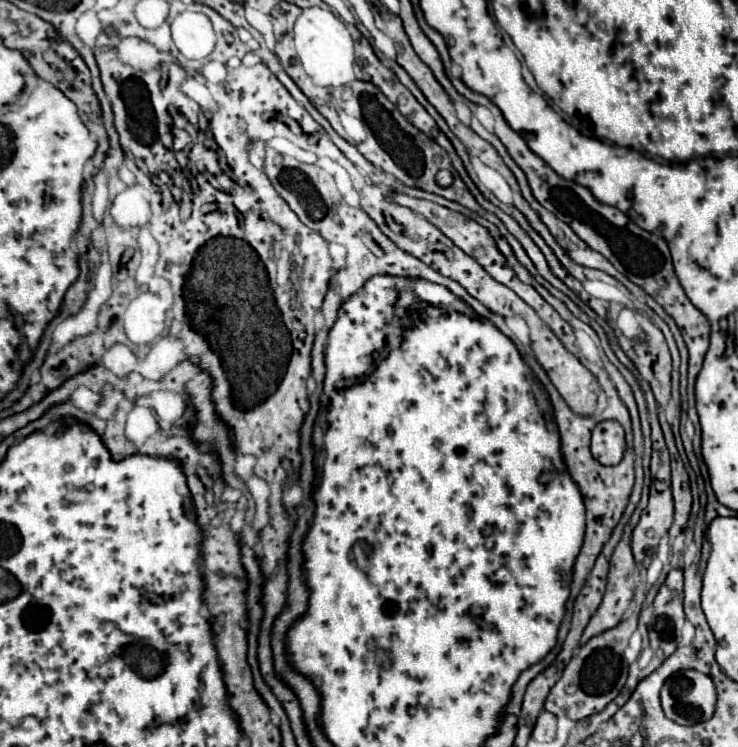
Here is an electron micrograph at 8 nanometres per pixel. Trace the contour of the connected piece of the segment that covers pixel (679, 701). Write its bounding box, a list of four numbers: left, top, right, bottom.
[661,671,717,725]

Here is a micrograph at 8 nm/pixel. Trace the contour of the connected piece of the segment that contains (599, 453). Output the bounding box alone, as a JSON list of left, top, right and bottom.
[591,421,625,465]

